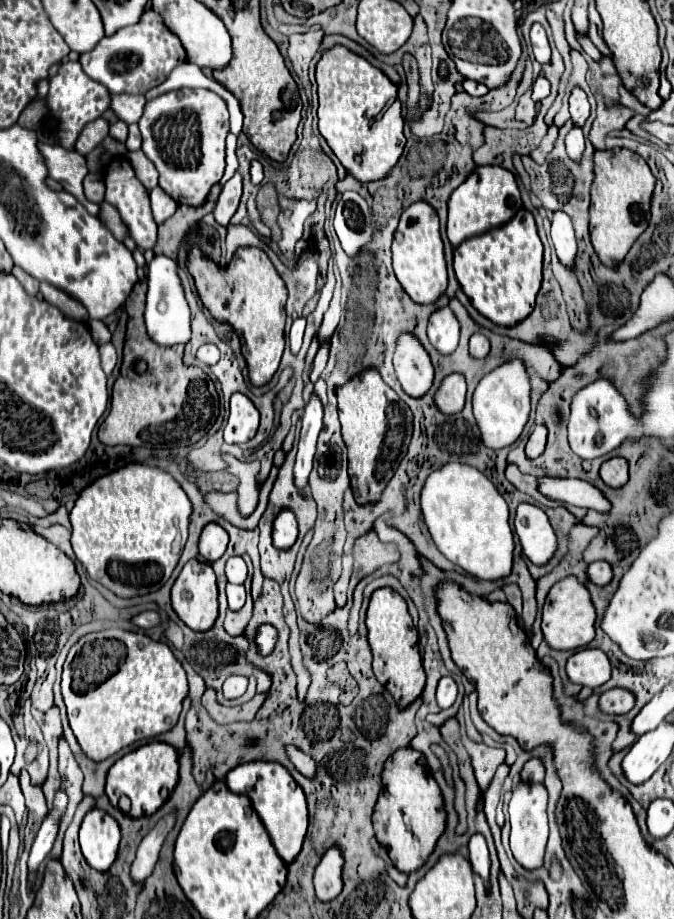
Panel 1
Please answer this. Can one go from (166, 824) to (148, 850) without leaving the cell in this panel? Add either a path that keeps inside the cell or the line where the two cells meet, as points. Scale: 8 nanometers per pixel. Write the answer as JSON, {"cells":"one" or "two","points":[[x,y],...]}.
{"cells":"one","points":[[159,837]]}

